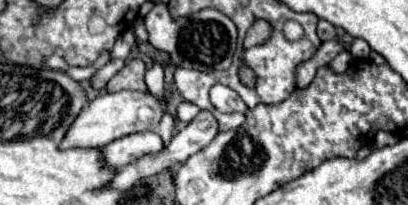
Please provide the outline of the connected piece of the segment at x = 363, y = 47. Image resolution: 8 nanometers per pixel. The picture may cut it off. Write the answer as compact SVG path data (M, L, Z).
M355 39L355 41L353 41L353 45L349 47L349 51L351 51L351 55L353 55L353 57L357 57L357 59L367 59L367 57L369 57L369 53L371 53L369 45L367 45L363 39Z

